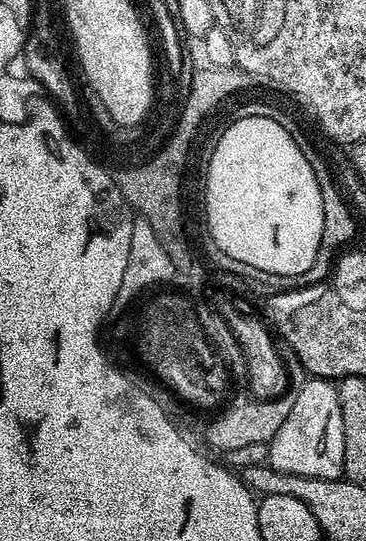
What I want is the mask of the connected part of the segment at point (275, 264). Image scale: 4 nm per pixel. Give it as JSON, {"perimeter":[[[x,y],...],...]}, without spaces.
{"perimeter":[[[254,122],[249,125],[231,126],[230,132],[223,137],[220,150],[215,153],[215,166],[209,168],[209,220],[213,223],[217,245],[223,246],[227,254],[236,254],[243,262],[252,262],[260,275],[265,276],[268,270],[280,270],[283,276],[303,274],[310,266],[316,265],[317,259],[311,255],[311,252],[321,252],[321,248],[311,248],[311,246],[322,247],[322,202],[319,198],[319,187],[311,190],[312,176],[305,176],[302,167],[303,157],[299,156],[296,149],[291,146],[288,134],[281,133],[279,126]]]}

